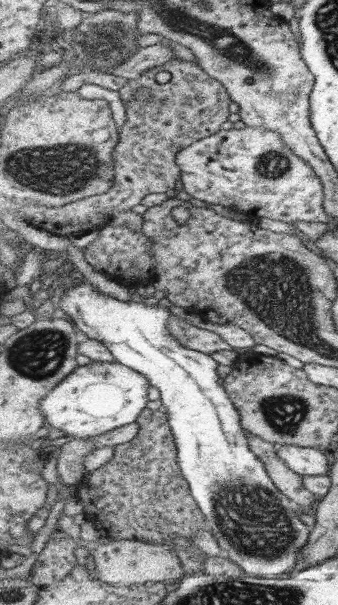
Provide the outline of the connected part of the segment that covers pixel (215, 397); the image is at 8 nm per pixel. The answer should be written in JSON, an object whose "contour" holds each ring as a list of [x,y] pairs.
{"contour":[[[87,280],[78,281],[76,285],[67,289],[65,292],[60,291],[58,287],[55,288],[55,290],[53,290],[53,298],[60,302],[61,308],[65,314],[68,315],[71,320],[74,320],[83,337],[91,337],[103,342],[103,344],[111,350],[116,361],[129,366],[129,368],[133,368],[133,370],[137,370],[137,372],[141,372],[141,374],[145,374],[145,376],[151,380],[151,385],[157,387],[157,389],[161,391],[163,410],[169,415],[169,425],[171,425],[173,435],[175,435],[178,462],[184,474],[184,478],[188,480],[192,496],[195,497],[199,508],[201,508],[205,515],[208,529],[215,537],[222,553],[233,563],[237,564],[242,569],[243,573],[251,574],[252,577],[272,576],[276,578],[282,575],[287,576],[289,572],[293,572],[293,570],[297,568],[297,558],[299,558],[299,554],[303,552],[303,548],[305,548],[309,542],[311,530],[307,528],[307,524],[305,524],[305,522],[297,516],[297,513],[295,513],[295,502],[285,495],[284,492],[281,492],[281,489],[272,481],[272,478],[269,477],[268,469],[265,468],[264,461],[257,456],[256,452],[253,452],[248,436],[245,434],[245,428],[243,428],[241,424],[239,410],[235,408],[235,404],[233,404],[233,401],[229,398],[229,392],[227,392],[227,388],[224,386],[225,378],[219,378],[219,374],[217,374],[217,362],[207,354],[184,348],[175,336],[171,336],[171,332],[169,332],[169,317],[171,317],[172,312],[170,310],[170,305],[164,302],[162,306],[150,308],[149,304],[133,302],[131,300],[129,300],[129,302],[121,302],[121,300],[117,300],[117,298],[111,298],[111,296],[107,296],[107,294],[101,294],[101,292],[91,286]]]}

